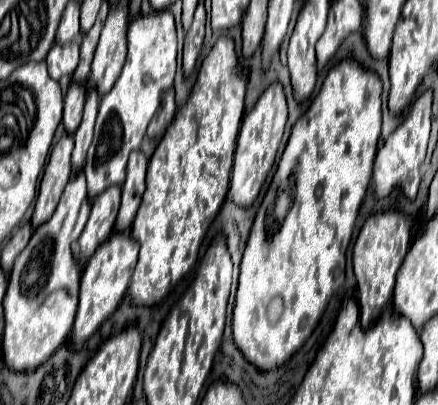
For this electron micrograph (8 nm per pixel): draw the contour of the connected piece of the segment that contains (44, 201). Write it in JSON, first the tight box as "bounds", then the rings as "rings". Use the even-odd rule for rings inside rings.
{"bounds":[31,135,73,229],"rings":[[[63,135],[49,155],[49,161],[47,161],[47,167],[45,167],[45,173],[43,173],[43,179],[39,185],[33,219],[31,219],[33,229],[41,227],[41,223],[45,223],[53,215],[53,211],[61,199],[61,193],[63,193],[67,181],[71,179],[71,163],[69,163],[71,151],[73,151],[73,137]]]}

